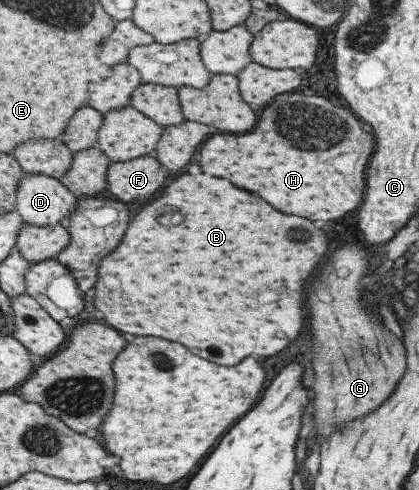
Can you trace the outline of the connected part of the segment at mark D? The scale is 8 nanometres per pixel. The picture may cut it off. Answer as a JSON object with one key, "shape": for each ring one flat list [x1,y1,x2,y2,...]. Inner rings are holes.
{"shape":[[23,173,17,185,17,209,24,223,36,227,62,224,75,212,76,196,58,179]]}

